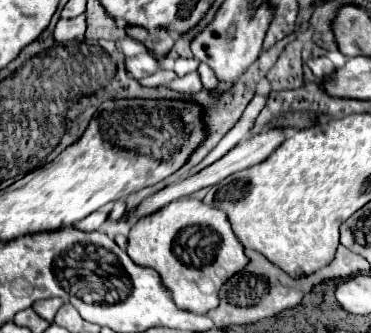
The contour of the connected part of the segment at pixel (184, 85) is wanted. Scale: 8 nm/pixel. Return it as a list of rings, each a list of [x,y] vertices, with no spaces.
[[[190,72],[190,74],[182,76],[182,78],[176,78],[176,80],[170,82],[170,88],[176,90],[180,96],[192,96],[202,88],[200,74],[198,72]]]

